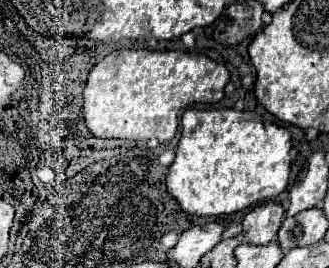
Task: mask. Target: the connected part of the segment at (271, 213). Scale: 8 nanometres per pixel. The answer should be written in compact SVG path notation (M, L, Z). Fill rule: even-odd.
M267 202L261 206L255 206L245 218L241 220L245 242L249 244L269 244L273 236L277 234L281 222L283 222L285 210L281 204Z

